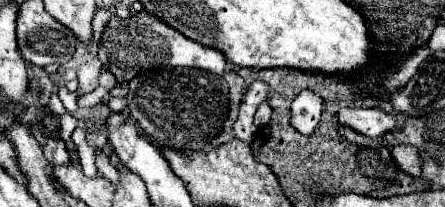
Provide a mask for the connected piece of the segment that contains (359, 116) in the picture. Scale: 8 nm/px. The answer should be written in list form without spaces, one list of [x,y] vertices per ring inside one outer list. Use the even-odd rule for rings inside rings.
[[[341,108],[337,112],[337,120],[341,126],[347,126],[369,138],[381,138],[385,132],[397,128],[395,118],[379,108]]]

